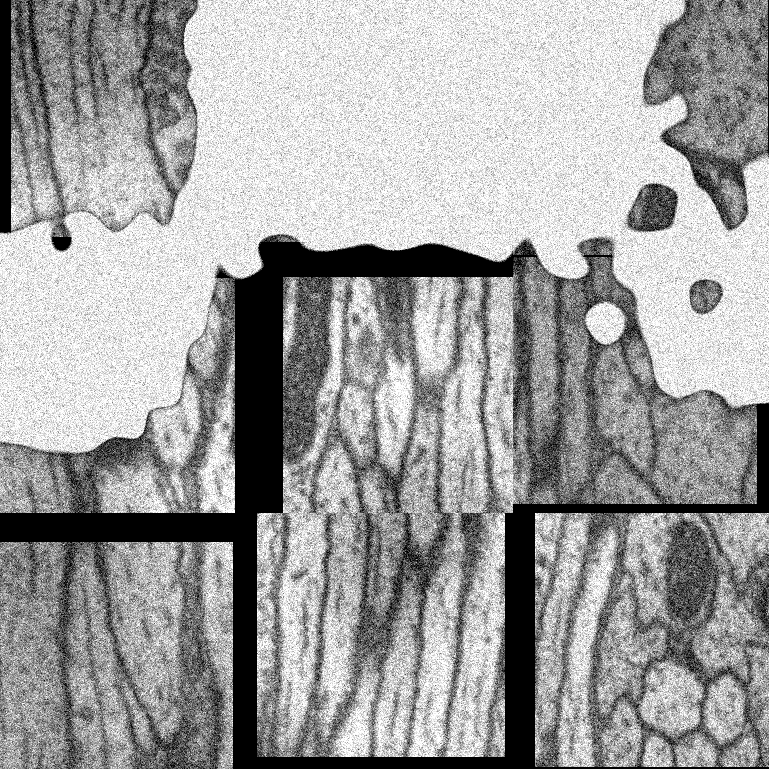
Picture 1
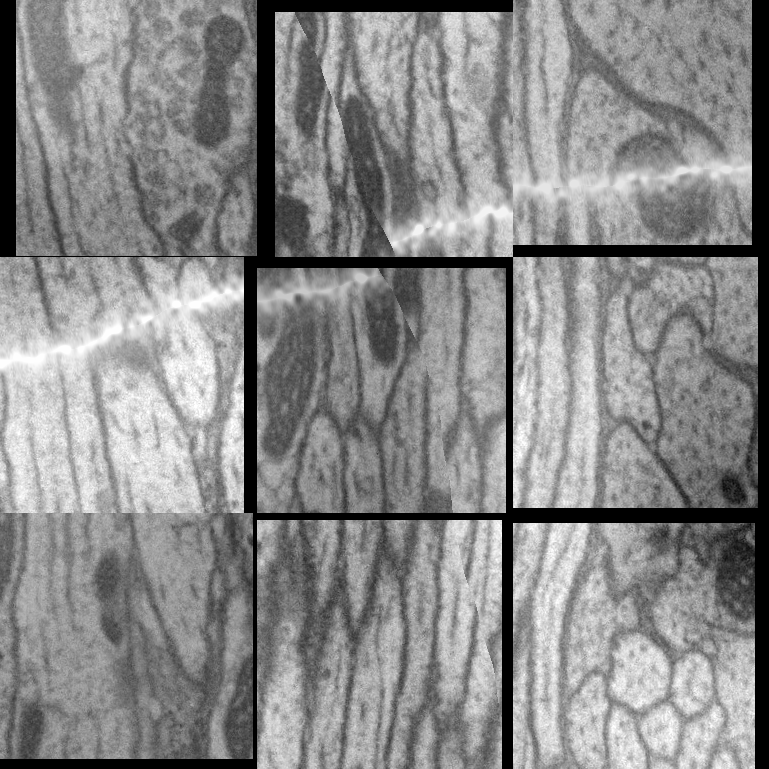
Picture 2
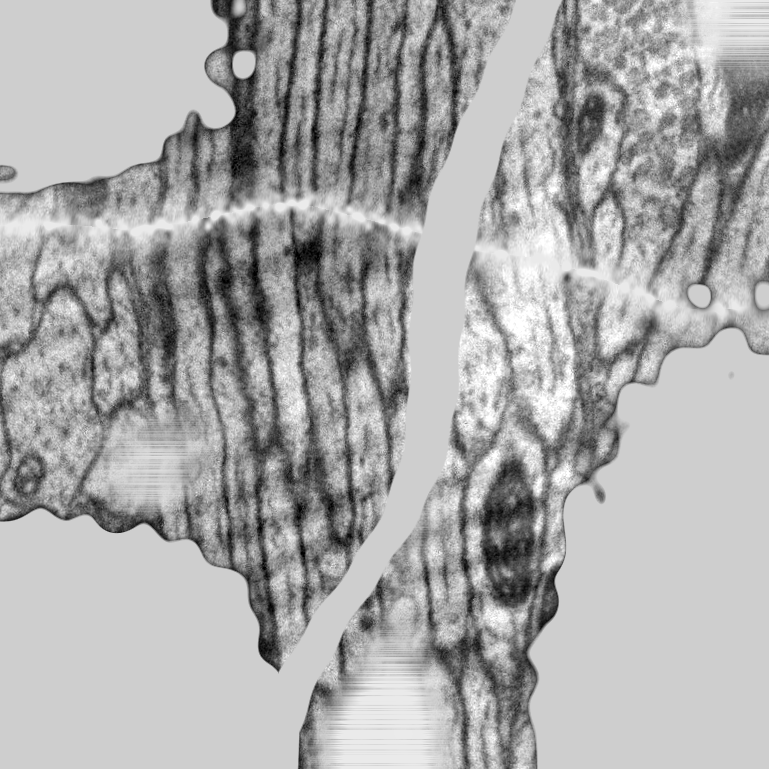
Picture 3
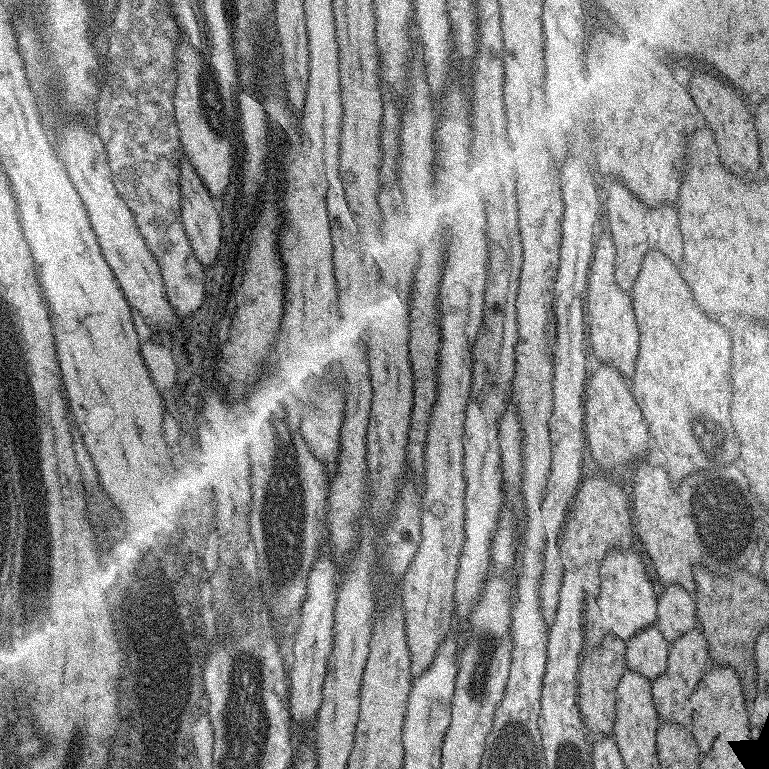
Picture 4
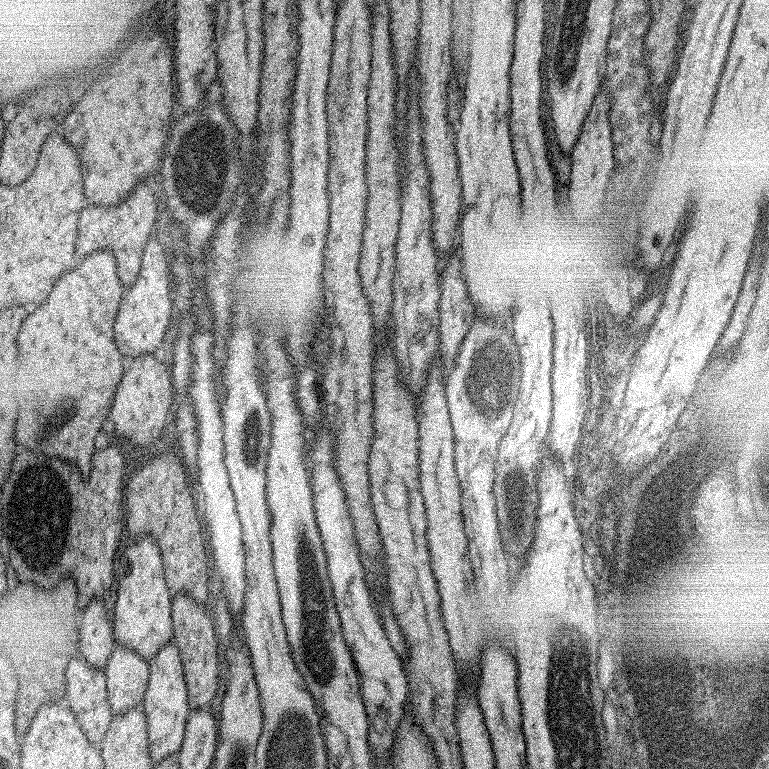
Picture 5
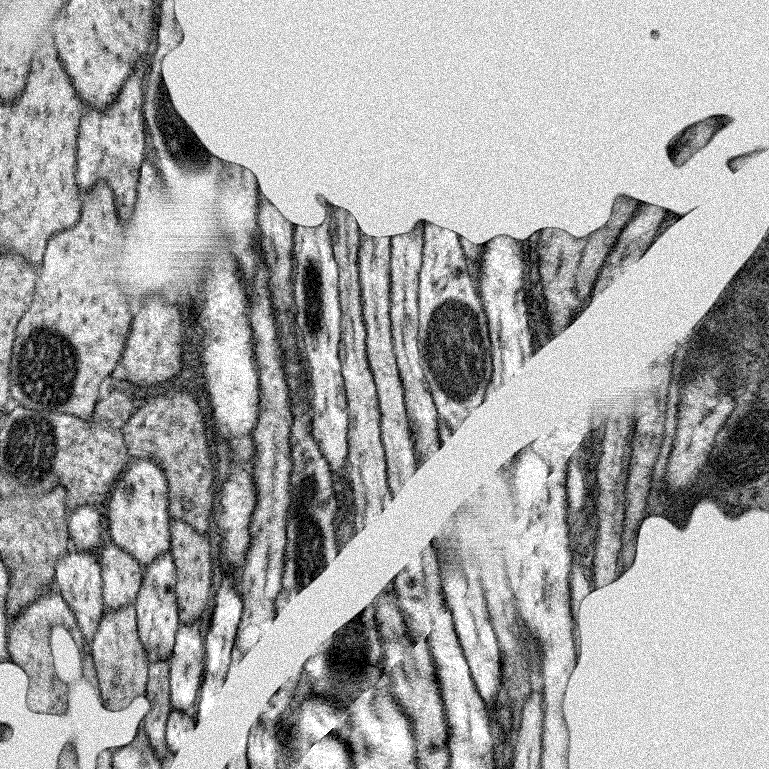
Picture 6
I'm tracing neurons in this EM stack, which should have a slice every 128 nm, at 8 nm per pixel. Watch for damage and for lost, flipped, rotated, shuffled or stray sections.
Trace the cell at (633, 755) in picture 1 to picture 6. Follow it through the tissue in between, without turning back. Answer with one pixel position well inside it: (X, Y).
(190, 551)

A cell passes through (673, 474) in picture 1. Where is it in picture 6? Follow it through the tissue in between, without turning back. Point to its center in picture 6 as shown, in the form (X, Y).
(66, 346)

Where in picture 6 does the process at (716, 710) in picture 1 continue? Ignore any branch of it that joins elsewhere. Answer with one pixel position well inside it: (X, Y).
(84, 527)

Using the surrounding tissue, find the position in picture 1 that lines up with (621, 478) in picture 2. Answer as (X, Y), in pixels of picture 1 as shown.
(613, 493)

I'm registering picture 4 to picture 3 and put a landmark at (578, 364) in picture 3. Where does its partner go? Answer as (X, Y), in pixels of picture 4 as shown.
(217, 379)

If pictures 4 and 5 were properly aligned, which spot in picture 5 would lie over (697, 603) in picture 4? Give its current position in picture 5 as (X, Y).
(72, 648)

